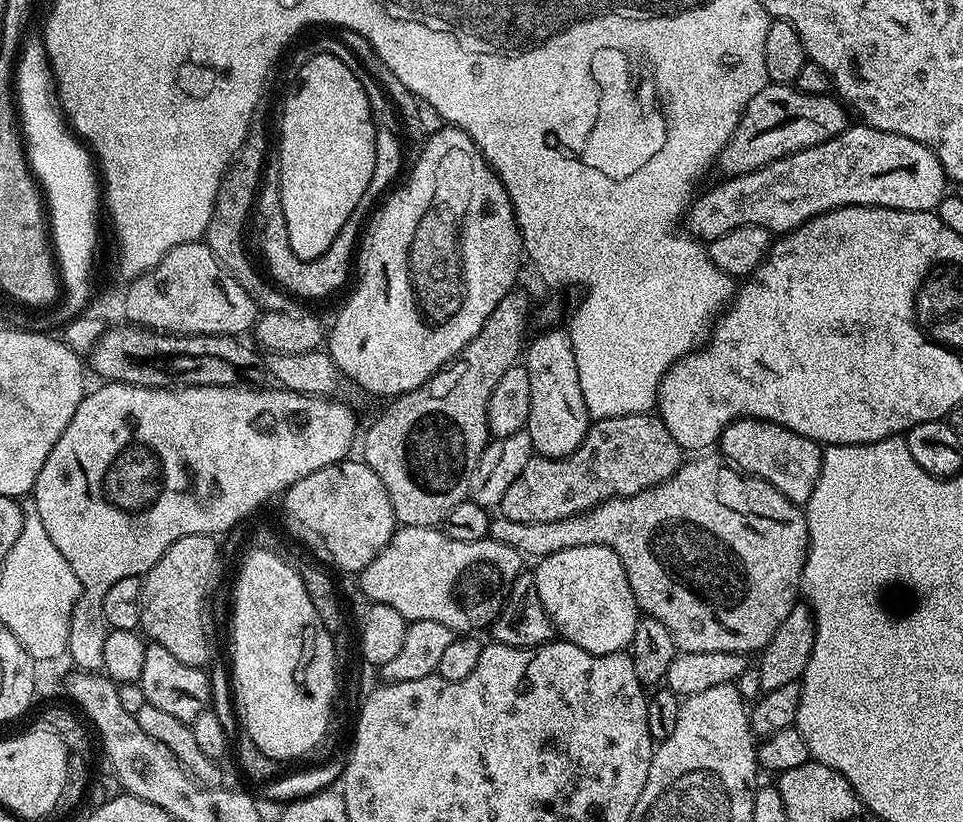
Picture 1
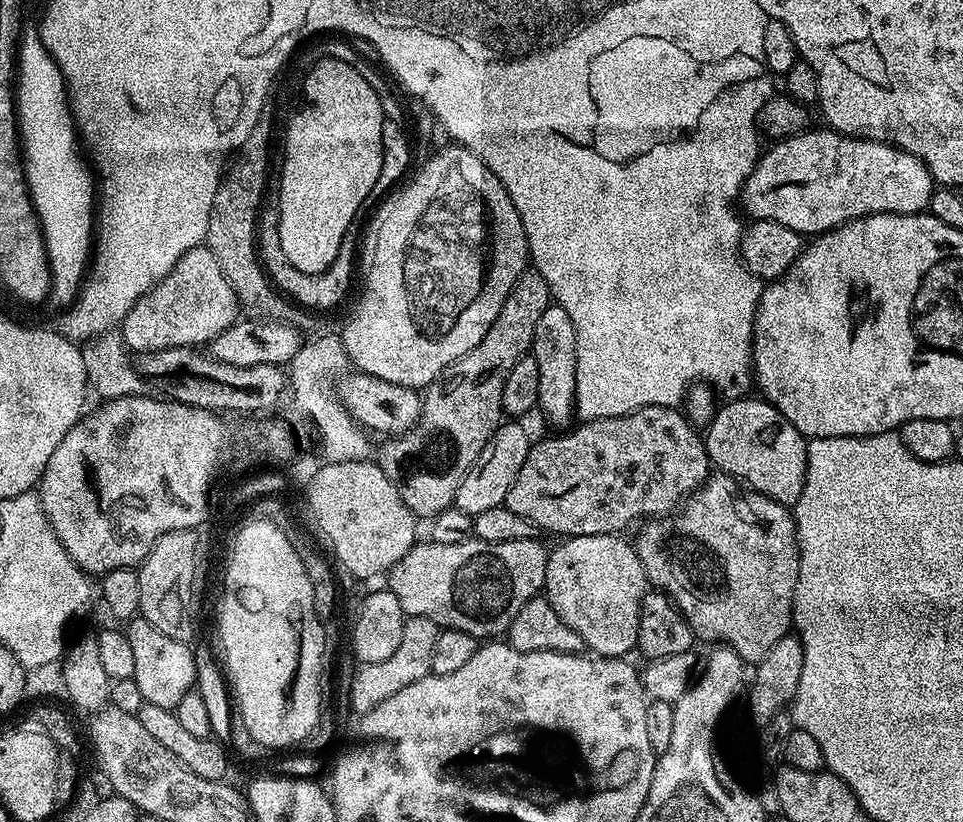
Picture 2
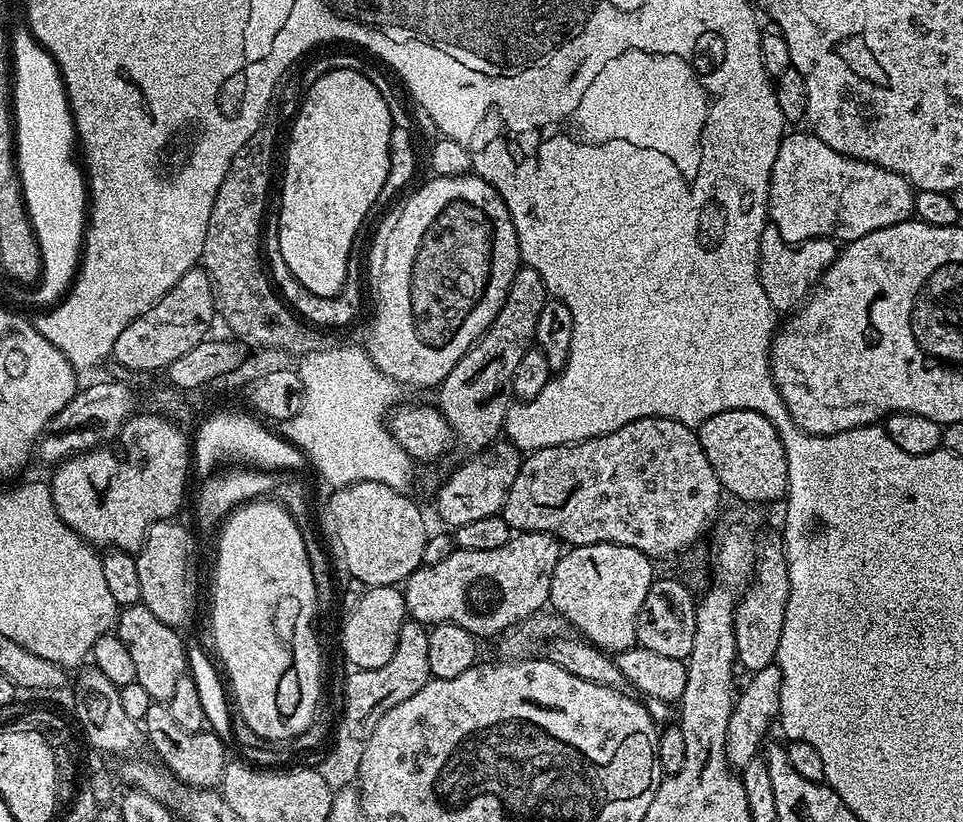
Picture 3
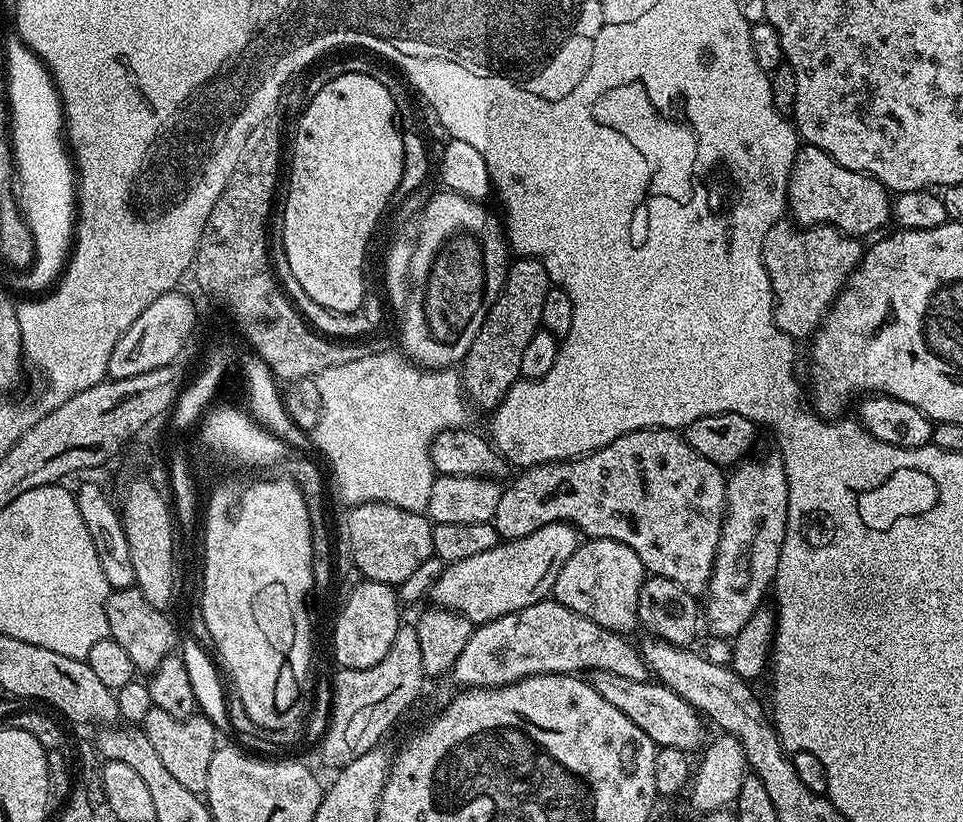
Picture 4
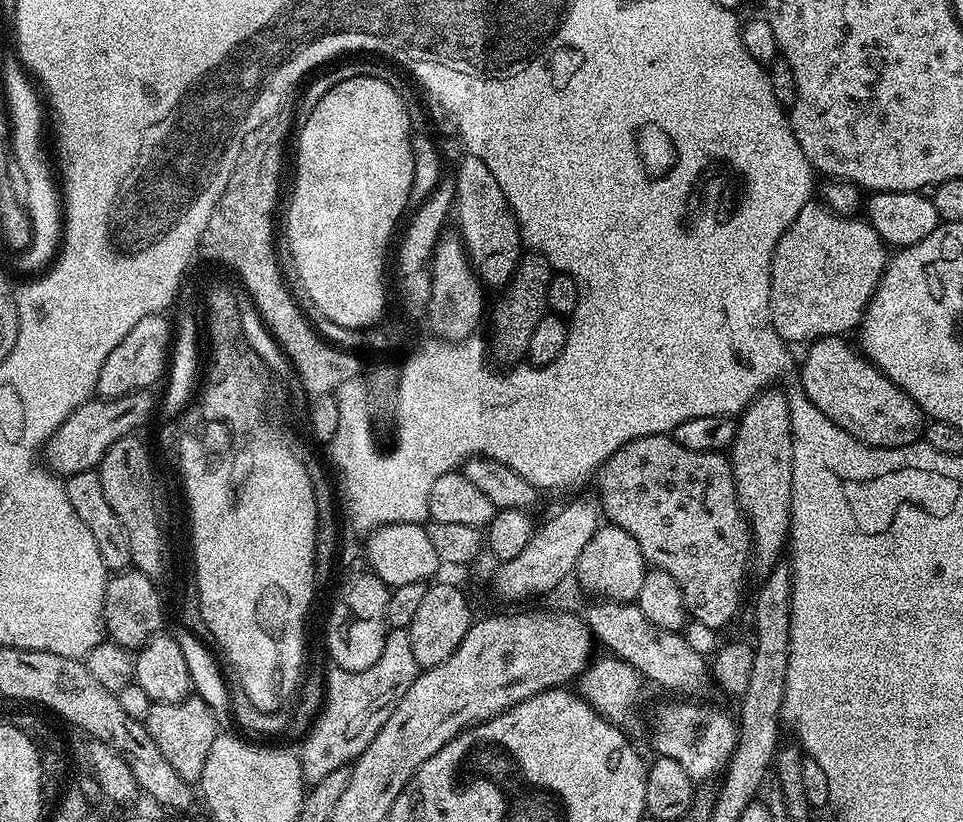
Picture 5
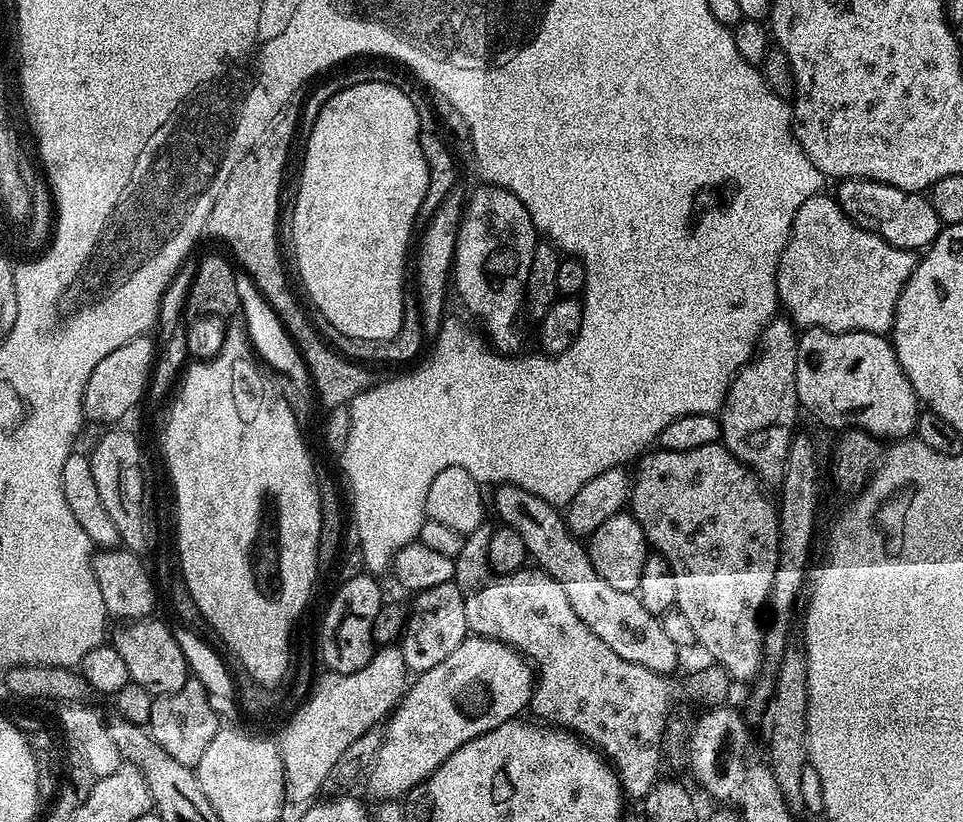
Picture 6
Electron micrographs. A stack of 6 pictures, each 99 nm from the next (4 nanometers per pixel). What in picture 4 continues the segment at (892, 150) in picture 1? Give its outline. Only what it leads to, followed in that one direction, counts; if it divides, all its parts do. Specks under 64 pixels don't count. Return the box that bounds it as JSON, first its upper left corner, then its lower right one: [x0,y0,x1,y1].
[787,144,892,238]

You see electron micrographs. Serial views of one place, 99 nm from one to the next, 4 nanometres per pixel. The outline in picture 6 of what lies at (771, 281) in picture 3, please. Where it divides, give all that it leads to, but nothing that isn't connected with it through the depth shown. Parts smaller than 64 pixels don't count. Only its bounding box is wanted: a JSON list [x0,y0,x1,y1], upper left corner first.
[776,195,916,334]

